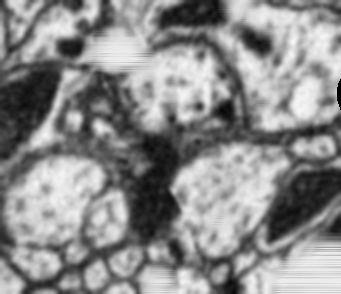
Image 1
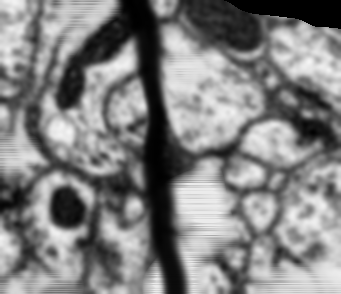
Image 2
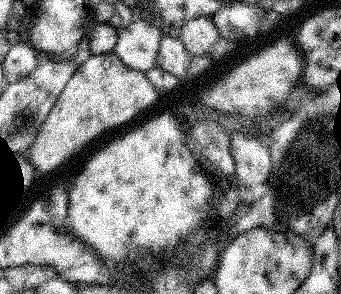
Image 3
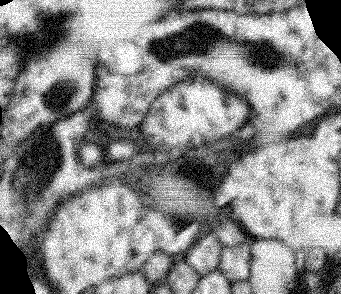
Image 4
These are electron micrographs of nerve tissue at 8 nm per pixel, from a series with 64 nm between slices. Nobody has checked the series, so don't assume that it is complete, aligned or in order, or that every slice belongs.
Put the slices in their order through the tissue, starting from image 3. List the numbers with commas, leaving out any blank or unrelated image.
3, 1, 4, 2

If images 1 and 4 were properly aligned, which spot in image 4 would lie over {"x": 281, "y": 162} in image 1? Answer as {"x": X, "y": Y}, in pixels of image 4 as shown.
{"x": 335, "y": 142}

